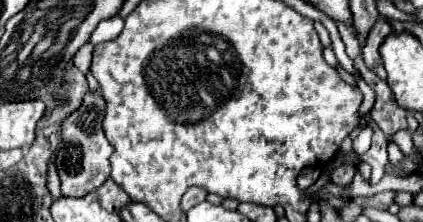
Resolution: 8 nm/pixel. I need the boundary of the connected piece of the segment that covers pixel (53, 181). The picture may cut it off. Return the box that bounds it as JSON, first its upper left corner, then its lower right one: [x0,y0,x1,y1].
[48,154,62,200]

